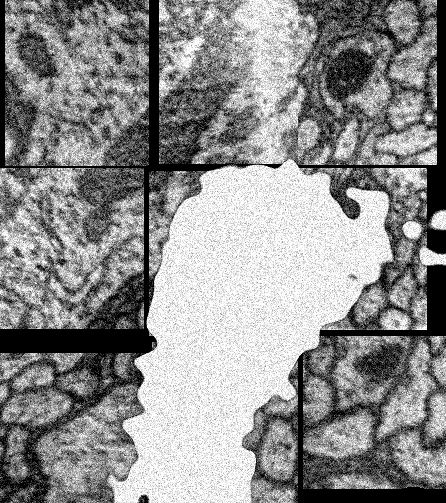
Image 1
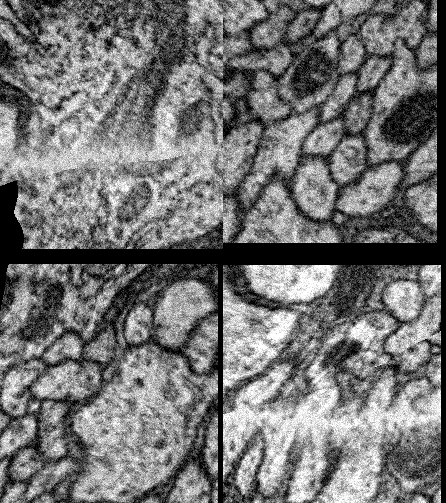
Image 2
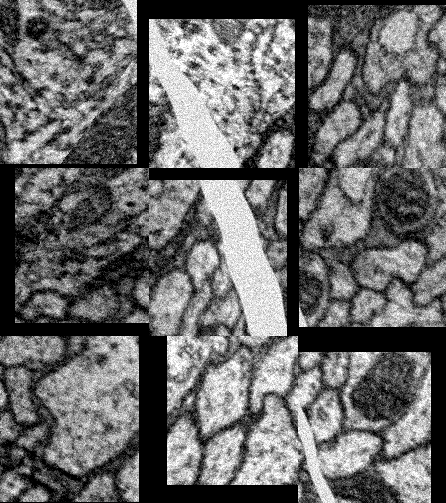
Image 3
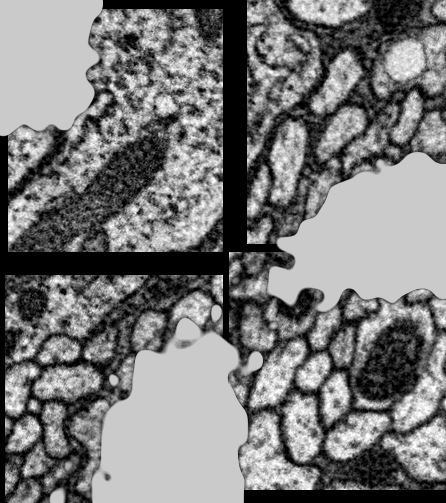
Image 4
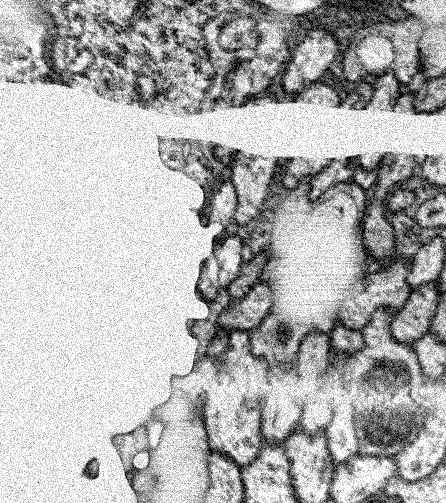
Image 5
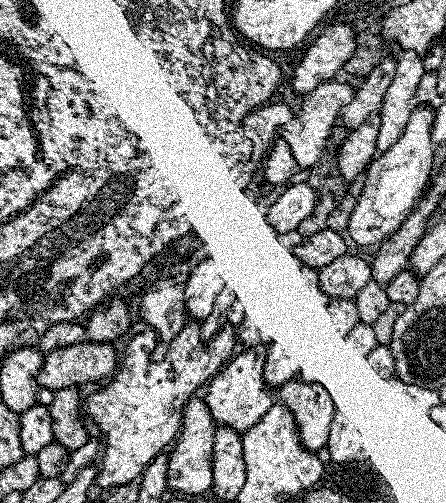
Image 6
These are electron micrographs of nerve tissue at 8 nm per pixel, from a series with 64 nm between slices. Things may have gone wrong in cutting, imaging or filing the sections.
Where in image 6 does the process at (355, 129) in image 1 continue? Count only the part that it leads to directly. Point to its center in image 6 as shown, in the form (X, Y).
(410, 71)

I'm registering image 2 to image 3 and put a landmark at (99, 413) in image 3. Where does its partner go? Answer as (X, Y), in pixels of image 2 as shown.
(149, 431)

